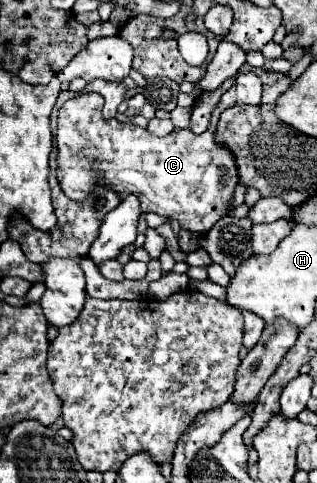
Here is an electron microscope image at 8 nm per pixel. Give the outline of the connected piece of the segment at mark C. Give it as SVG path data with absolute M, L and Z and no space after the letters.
M250 71L242 73L214 107L208 131L194 135L189 128L175 129L166 137L156 137L142 127L118 119L104 119L104 99L98 93L72 97L58 111L56 143L60 187L74 201L88 199L88 193L96 185L108 185L120 197L134 193L140 197L142 213L154 211L162 217L176 219L188 231L206 233L214 221L226 215L226 207L238 185L232 153L214 141L218 117L232 105L258 103L260 97L262 81L258 81L258 75Z

